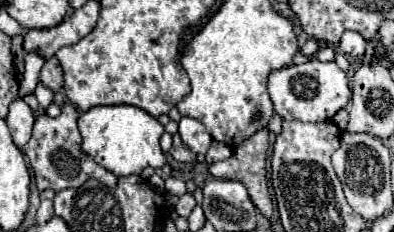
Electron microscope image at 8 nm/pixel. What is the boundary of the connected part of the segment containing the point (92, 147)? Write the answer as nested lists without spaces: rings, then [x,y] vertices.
[[[117,105],[117,107],[91,107],[79,117],[79,131],[83,137],[83,151],[101,167],[117,177],[139,175],[145,167],[163,167],[165,155],[159,147],[159,137],[163,135],[163,125],[141,111],[139,107]]]

